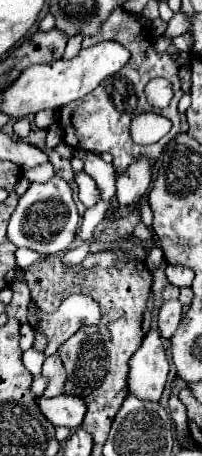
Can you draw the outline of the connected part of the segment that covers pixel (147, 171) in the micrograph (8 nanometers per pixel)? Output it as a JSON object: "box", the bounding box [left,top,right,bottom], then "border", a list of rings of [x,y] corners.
{"box":[117,158,151,206],"border":[[[145,158],[133,162],[125,174],[117,176],[117,200],[121,206],[137,206],[151,184],[151,168]]]}

